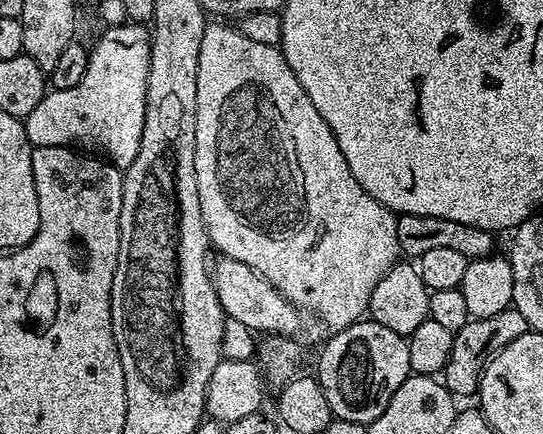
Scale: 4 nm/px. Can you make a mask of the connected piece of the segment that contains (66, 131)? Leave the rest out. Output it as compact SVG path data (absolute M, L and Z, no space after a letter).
M141 24L111 26L102 31L97 38L97 43L89 50L89 63L87 72L83 72L83 80L79 80L75 88L50 89L45 98L39 100L39 104L35 104L35 112L31 112L24 118L23 125L29 145L34 148L67 146L81 152L104 156L114 166L124 168L133 163L135 156L139 154L139 144L143 140L151 34Z

